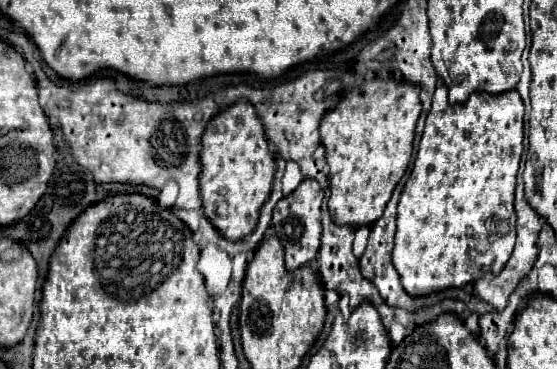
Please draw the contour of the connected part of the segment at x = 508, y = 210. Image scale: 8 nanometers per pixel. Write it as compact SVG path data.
M438 80L438 90L434 92L414 168L398 202L392 264L406 294L420 298L446 288L464 288L476 284L488 272L498 274L506 266L516 244L514 186L522 154L522 116L524 104L516 90L498 96L472 94L466 104L452 106L446 86Z

